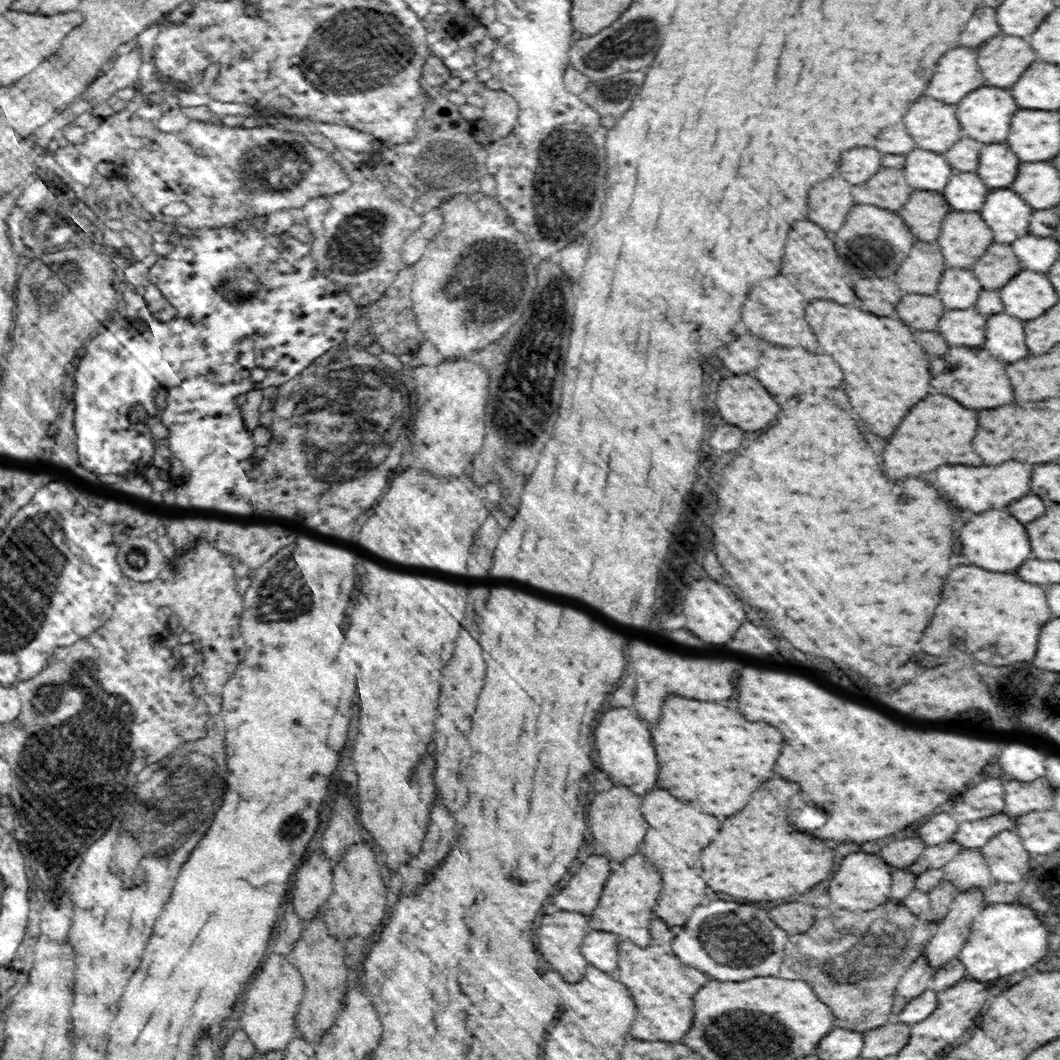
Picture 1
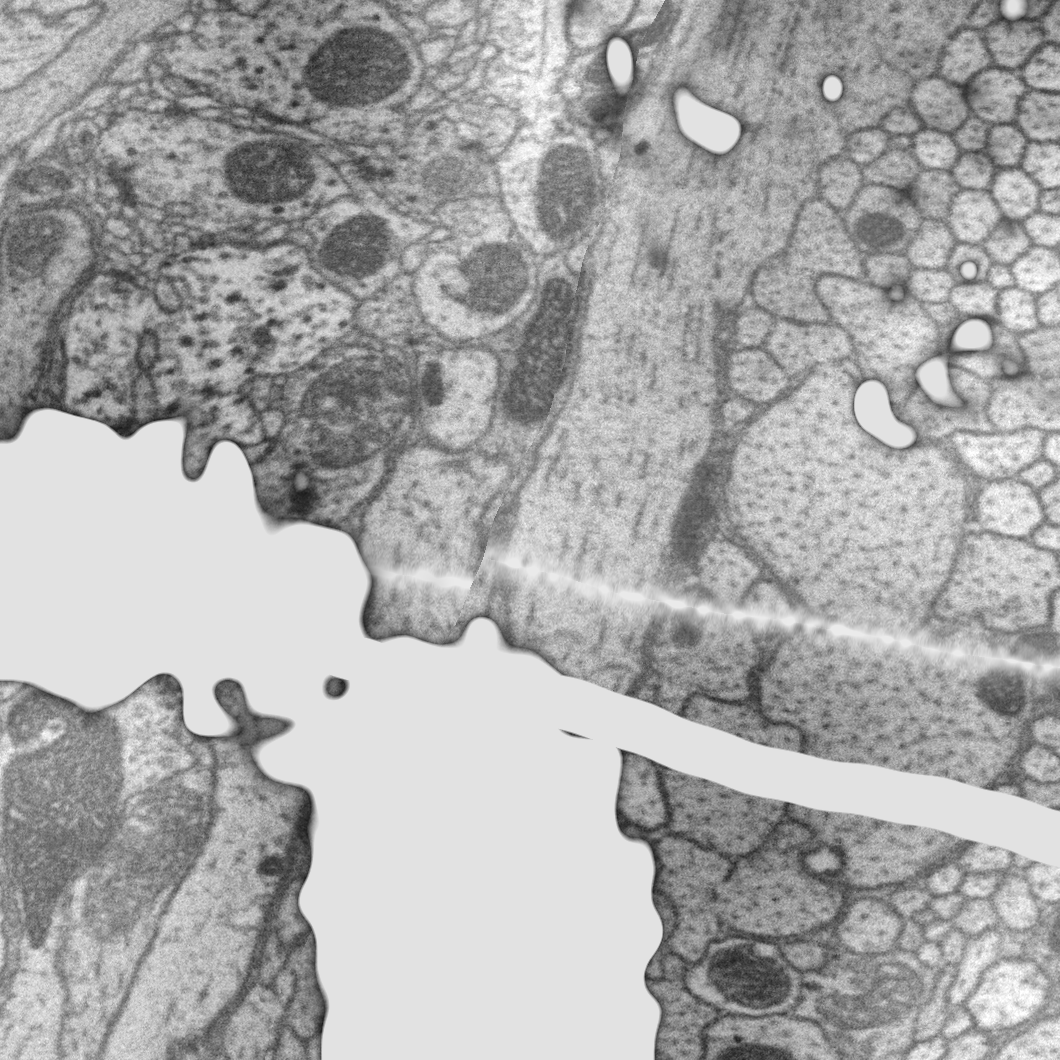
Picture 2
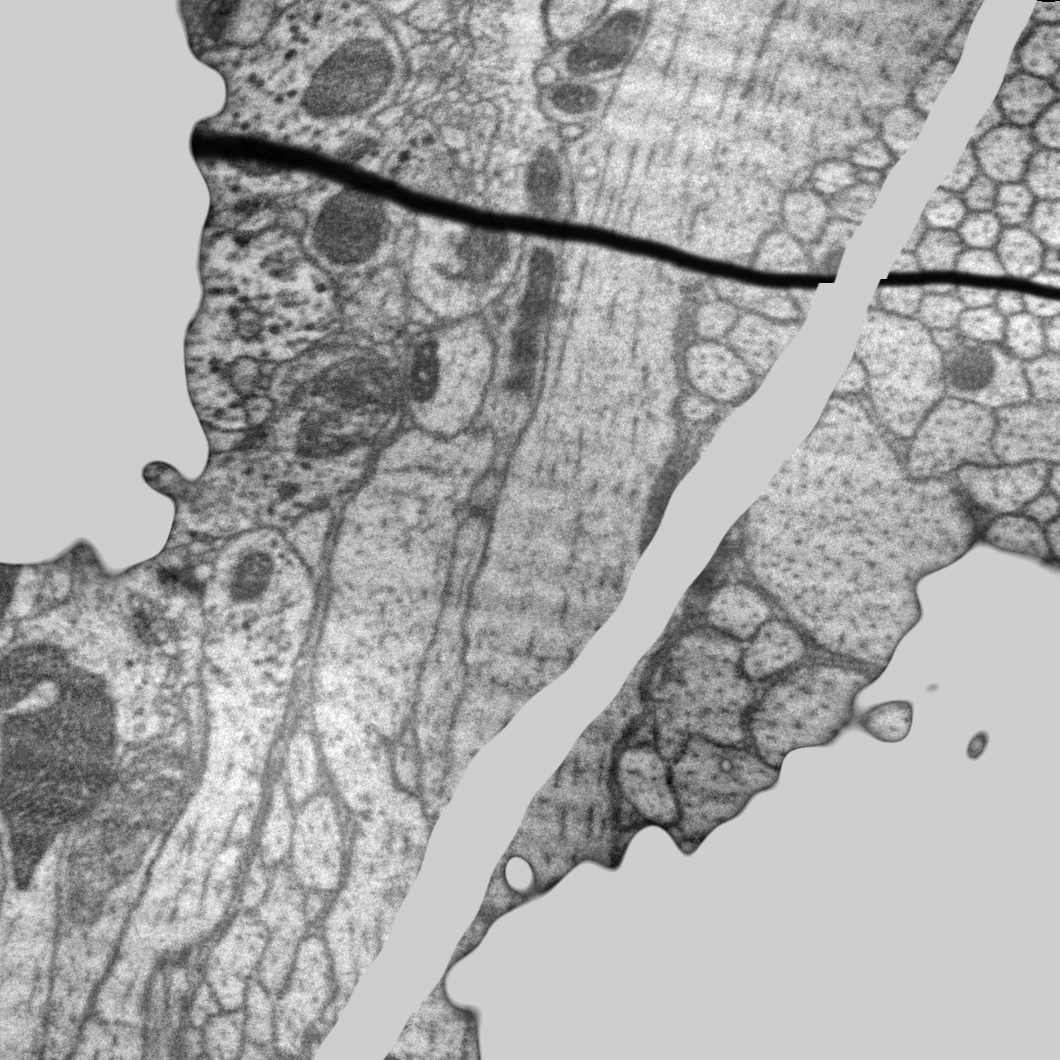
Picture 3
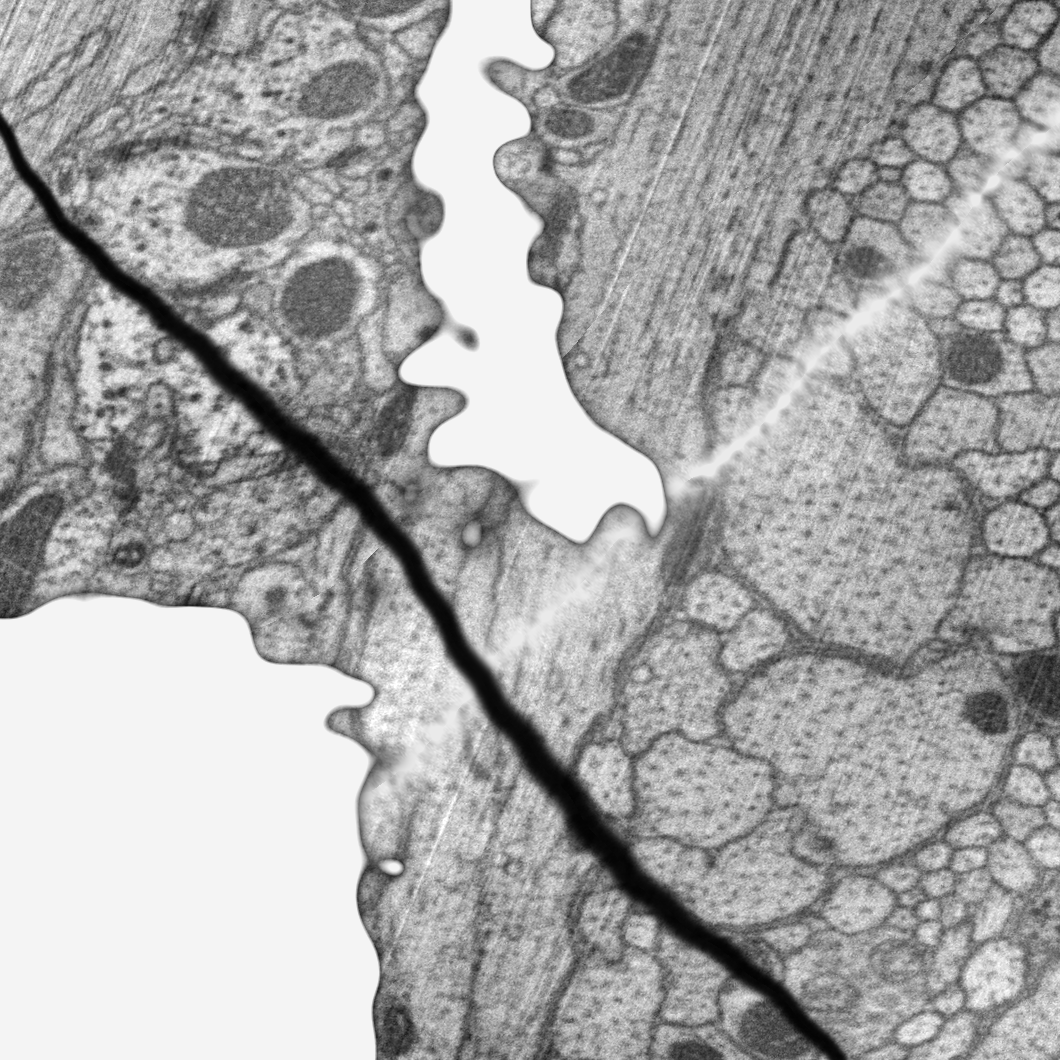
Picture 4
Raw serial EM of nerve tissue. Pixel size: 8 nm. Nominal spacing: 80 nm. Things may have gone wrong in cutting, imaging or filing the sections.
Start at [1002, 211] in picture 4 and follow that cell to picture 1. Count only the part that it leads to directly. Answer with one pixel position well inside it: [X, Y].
[1009, 218]

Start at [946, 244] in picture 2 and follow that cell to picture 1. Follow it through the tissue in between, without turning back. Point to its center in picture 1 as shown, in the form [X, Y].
[922, 272]

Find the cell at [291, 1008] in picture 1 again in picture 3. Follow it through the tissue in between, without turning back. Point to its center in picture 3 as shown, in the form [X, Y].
[230, 965]

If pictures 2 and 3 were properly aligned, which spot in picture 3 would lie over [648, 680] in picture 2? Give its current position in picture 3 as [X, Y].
[649, 725]

